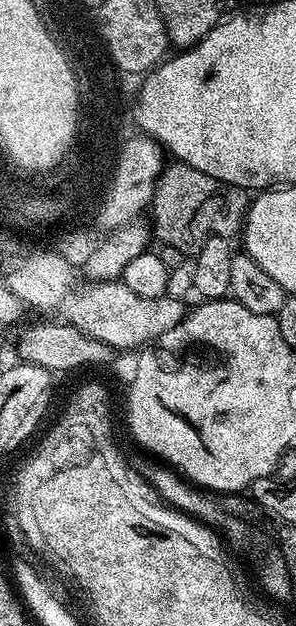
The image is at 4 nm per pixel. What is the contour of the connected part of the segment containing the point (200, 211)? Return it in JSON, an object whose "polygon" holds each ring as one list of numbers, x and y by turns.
{"polygon":[[170,162,163,167,154,199,149,203,149,215,154,215,152,236,158,244,176,246,176,250,190,254,213,236,239,235,246,222,247,207,247,189,212,178,187,164]]}

